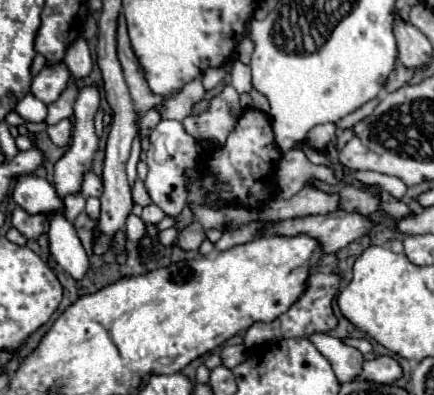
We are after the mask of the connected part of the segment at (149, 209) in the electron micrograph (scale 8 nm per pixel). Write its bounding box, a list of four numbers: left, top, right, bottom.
[142,205,164,223]

